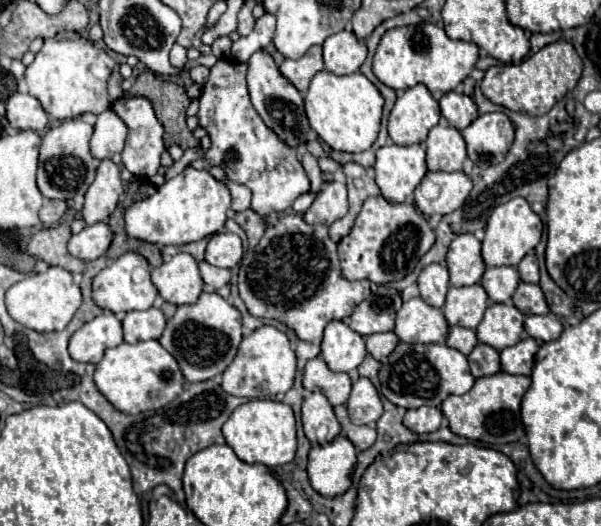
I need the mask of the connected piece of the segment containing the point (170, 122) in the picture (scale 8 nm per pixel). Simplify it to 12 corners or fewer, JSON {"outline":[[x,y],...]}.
{"outline":[[148,70],[128,96],[146,96],[166,132],[166,146],[200,144],[186,126],[190,98],[182,86]]}

